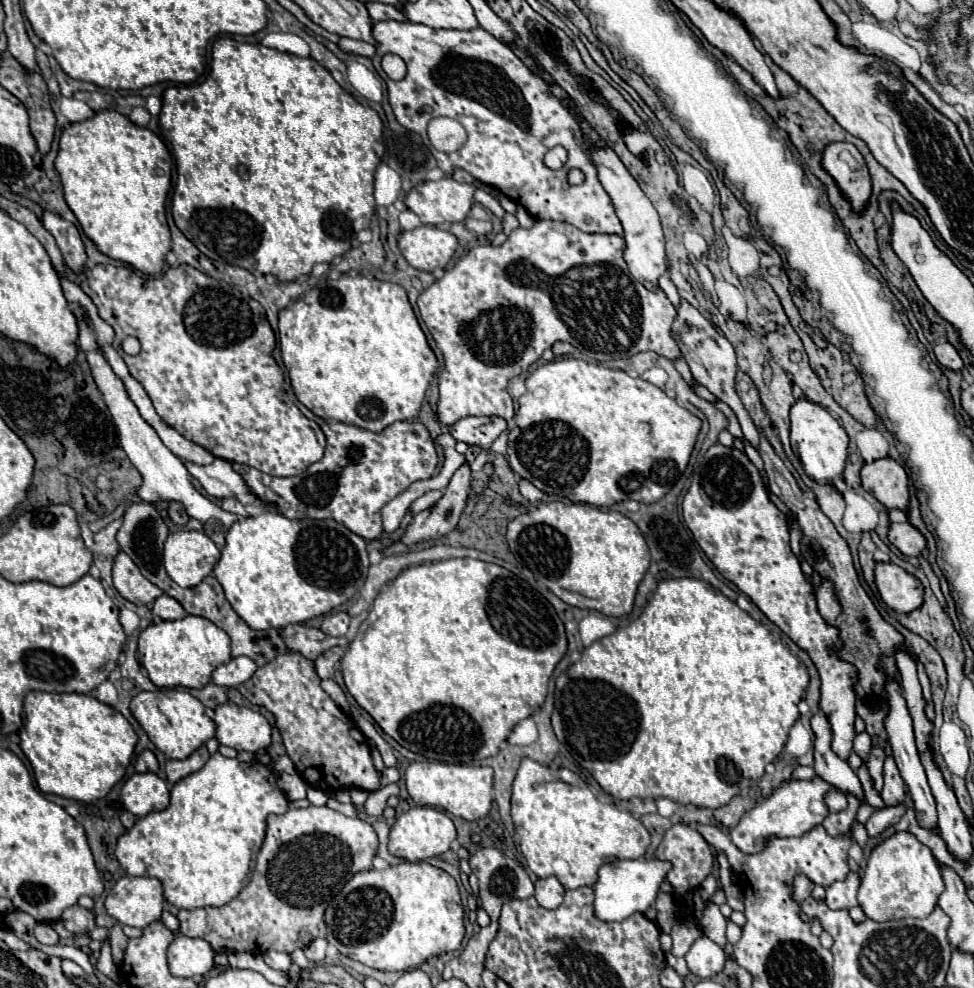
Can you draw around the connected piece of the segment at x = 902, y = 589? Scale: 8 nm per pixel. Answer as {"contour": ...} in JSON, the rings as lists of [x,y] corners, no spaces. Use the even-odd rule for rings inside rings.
{"contour":[[[892,562],[876,564],[874,582],[882,600],[894,612],[912,612],[922,606],[924,600],[922,584],[900,566]]]}

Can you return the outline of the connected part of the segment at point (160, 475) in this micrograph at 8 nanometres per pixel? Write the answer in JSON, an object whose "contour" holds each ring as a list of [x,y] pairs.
{"contour":[[[78,306],[74,310],[74,316],[78,320],[78,346],[80,350],[86,354],[86,360],[90,364],[90,370],[92,370],[92,378],[108,406],[108,412],[112,414],[114,418],[114,424],[118,426],[118,434],[120,434],[120,446],[124,448],[128,460],[138,468],[138,472],[142,474],[142,486],[136,490],[136,496],[144,502],[160,502],[160,500],[166,500],[166,502],[172,502],[172,500],[178,500],[186,506],[186,512],[190,518],[196,518],[202,526],[204,526],[204,534],[218,546],[222,548],[224,546],[224,538],[226,538],[226,532],[228,528],[238,520],[236,514],[230,514],[230,512],[224,512],[218,504],[210,502],[204,494],[200,494],[192,482],[190,482],[190,472],[186,470],[184,462],[172,454],[160,440],[160,436],[156,434],[156,430],[140,416],[138,408],[134,406],[134,402],[130,400],[122,380],[112,372],[104,352],[100,350],[98,342],[96,342],[96,336],[94,336],[94,330],[92,330],[92,324],[88,322],[88,316],[86,316],[86,308]]]}

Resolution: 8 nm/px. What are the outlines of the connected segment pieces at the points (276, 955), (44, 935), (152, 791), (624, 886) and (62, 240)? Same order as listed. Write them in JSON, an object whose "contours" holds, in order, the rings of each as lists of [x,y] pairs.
{"contours":[[[[276,950],[264,952],[264,962],[266,962],[270,968],[292,968],[290,956],[284,954],[284,952],[276,952]]],[[[38,924],[36,928],[34,928],[34,936],[36,936],[36,940],[40,942],[40,944],[50,944],[50,946],[54,946],[54,944],[58,944],[60,942],[60,936],[52,930],[52,926],[48,926],[48,924]]],[[[152,772],[134,774],[122,786],[122,804],[136,818],[166,810],[170,804],[168,784]]],[[[616,860],[600,866],[598,870],[598,882],[594,888],[594,914],[602,922],[620,922],[636,912],[644,912],[650,908],[658,896],[658,886],[666,878],[666,872],[670,870],[668,862],[662,860]]],[[[48,210],[42,214],[42,224],[56,238],[56,244],[64,256],[64,264],[74,272],[82,272],[82,266],[86,262],[86,252],[78,228],[72,222]]]]}

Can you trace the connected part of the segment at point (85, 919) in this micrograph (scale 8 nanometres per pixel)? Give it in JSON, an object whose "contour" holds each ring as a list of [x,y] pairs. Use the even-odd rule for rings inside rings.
{"contour":[[[70,906],[68,910],[64,910],[60,922],[66,926],[66,930],[74,932],[74,934],[84,934],[88,930],[92,930],[94,924],[94,914],[82,906]]]}

